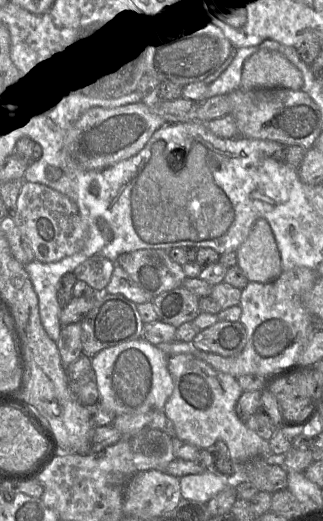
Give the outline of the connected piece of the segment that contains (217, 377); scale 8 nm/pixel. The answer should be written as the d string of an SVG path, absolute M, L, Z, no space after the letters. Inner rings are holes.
M191 354L170 356L168 370L174 388L163 411L172 422L176 438L200 450L207 449L217 440L222 440L228 447L231 460L239 463L266 457L271 453L269 441L249 429L236 413L236 404L243 394L237 378L215 370Z

